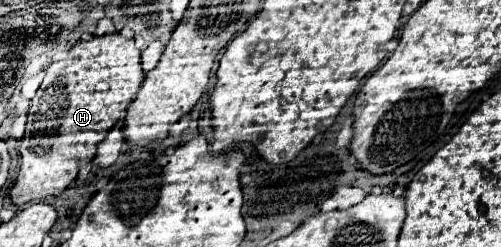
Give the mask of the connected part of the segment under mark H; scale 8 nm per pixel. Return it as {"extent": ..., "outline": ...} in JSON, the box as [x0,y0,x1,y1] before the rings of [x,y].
{"extent":[19,32,145,150],"outline":[[[115,32],[77,42],[63,60],[47,66],[37,94],[29,100],[27,128],[25,136],[19,140],[19,146],[57,146],[65,150],[71,150],[71,146],[97,146],[105,138],[107,130],[123,118],[123,112],[137,94],[143,78],[145,74],[141,68],[141,50],[135,48],[131,38],[123,38],[119,32]]]}

